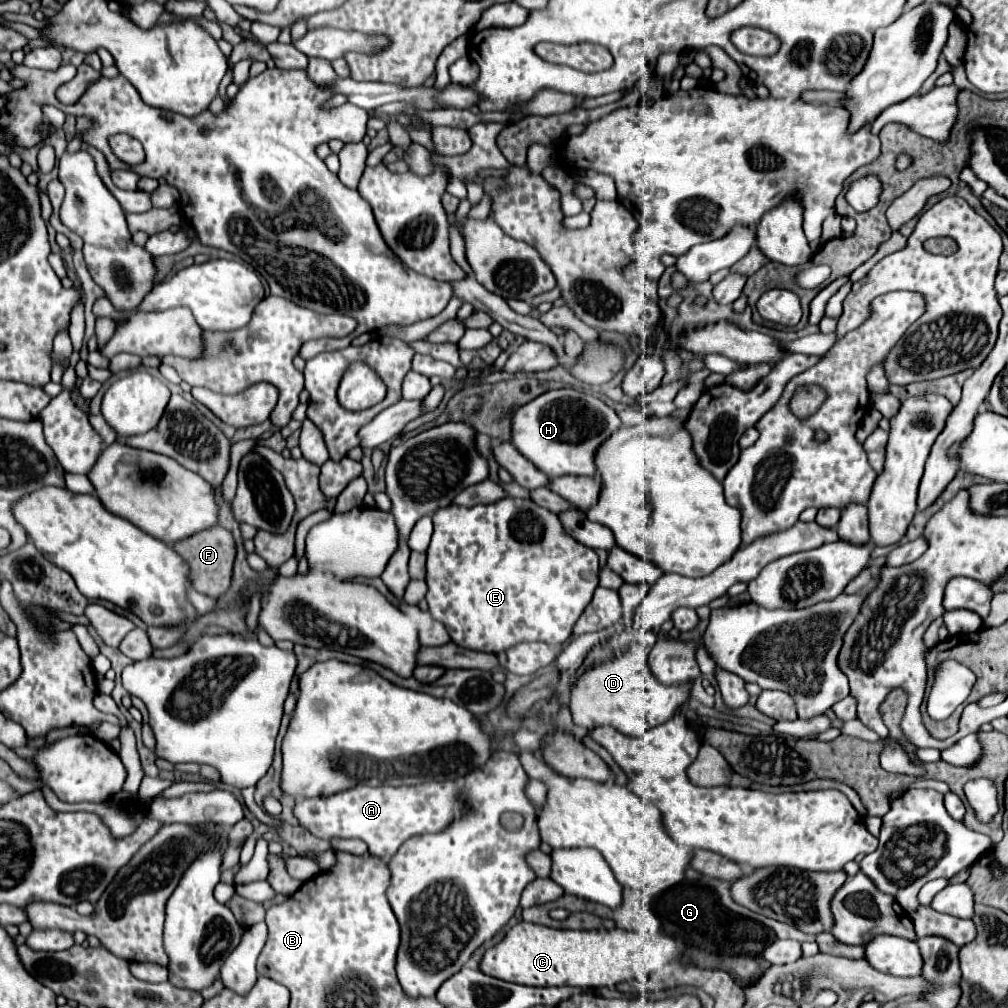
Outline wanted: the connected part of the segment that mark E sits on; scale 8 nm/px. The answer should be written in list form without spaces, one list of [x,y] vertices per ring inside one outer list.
[[[504,497],[492,505],[474,505],[470,509],[450,505],[436,511],[432,519],[434,535],[426,551],[426,601],[432,617],[446,627],[456,645],[474,651],[500,653],[520,641],[562,645],[570,639],[574,623],[598,587],[600,567],[596,551],[568,537],[558,521],[558,515],[534,505],[528,499]]]

